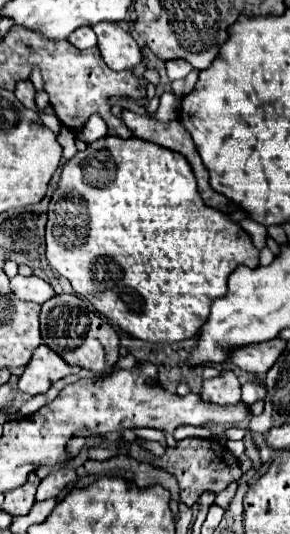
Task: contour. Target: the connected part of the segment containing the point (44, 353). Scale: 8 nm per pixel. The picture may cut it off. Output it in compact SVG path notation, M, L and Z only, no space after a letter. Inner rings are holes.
M39 345L37 351L33 353L33 359L29 361L29 367L25 367L25 371L19 379L19 389L29 395L47 393L55 381L65 379L79 371L81 371L79 367L71 367L69 363L65 363L47 345Z

